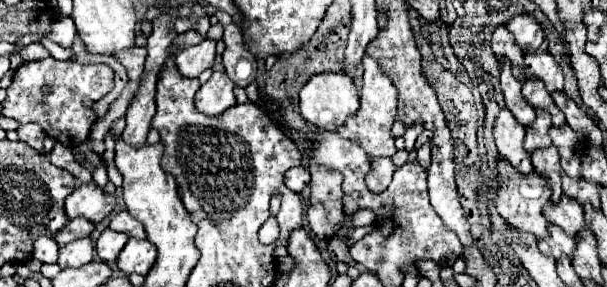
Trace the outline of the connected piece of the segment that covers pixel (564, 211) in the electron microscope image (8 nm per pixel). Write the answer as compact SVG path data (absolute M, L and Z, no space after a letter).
M561 196L559 204L545 206L545 218L549 224L563 228L563 232L569 234L571 238L577 238L577 234L589 226L583 218L581 204L567 196Z

